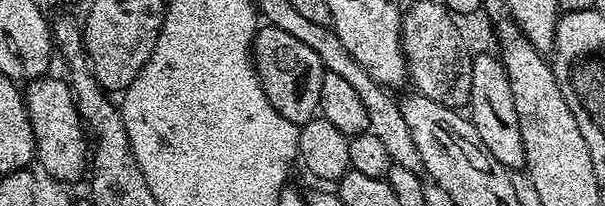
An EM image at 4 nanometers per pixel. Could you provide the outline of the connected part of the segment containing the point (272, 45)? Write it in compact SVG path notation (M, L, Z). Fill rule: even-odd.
M264 25L252 38L252 63L256 66L256 75L260 78L270 105L274 105L274 109L278 109L286 121L297 125L310 122L320 106L322 77L325 73L324 63L318 53L302 45L298 37L290 37L290 33L282 33L282 29Z

